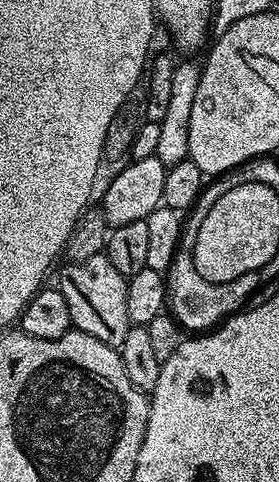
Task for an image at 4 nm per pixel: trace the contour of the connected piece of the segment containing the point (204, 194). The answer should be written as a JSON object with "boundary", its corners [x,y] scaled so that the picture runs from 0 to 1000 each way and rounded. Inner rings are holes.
{"boundary":[[[763,384],[724,392],[699,434],[674,446],[649,479],[649,502],[620,533],[620,546],[599,562],[599,635],[634,670],[677,689],[746,689],[810,660],[853,649],[889,629],[896,614],[935,593],[921,577],[864,577],[864,585],[835,585],[835,593],[749,593],[749,585],[720,585],[706,568],[692,568],[692,544],[677,544],[677,510],[692,510],[692,485],[706,485],[706,469],[720,469],[720,444],[735,444],[735,427],[763,419]]]}

